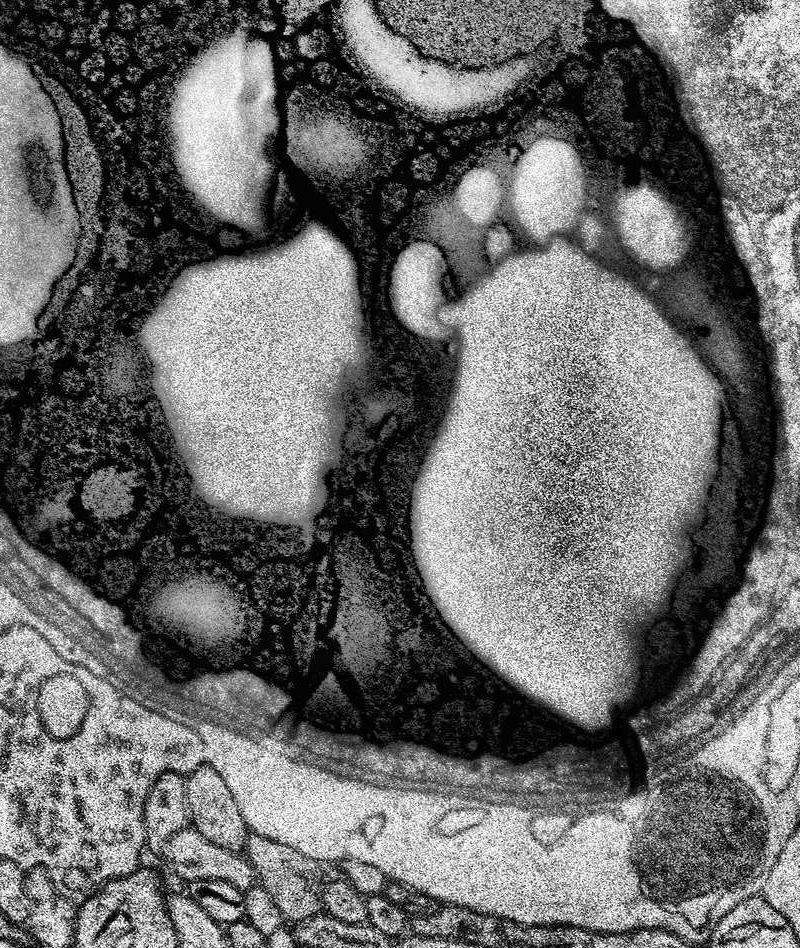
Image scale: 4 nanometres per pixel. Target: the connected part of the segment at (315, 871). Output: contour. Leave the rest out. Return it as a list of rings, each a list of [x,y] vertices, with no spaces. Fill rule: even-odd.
[[[255,834],[249,835],[244,847],[244,856],[252,867],[259,887],[269,895],[287,921],[292,920],[291,923],[297,924],[321,911],[322,898],[319,894],[321,861],[299,853],[286,843],[274,842],[273,839]]]

